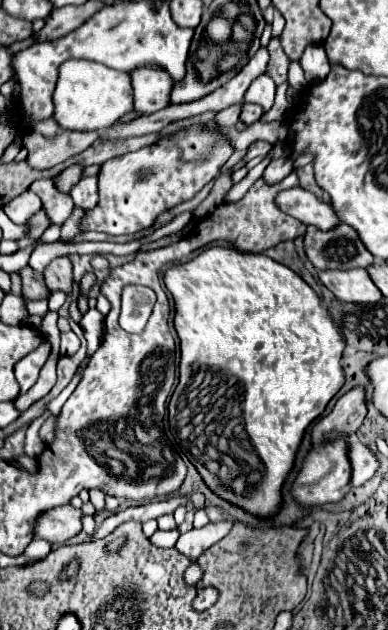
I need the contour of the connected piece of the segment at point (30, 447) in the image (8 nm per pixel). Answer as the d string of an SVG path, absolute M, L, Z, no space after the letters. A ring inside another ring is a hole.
M46 412L42 418L34 420L34 422L30 424L30 428L26 430L26 440L24 440L24 454L26 454L28 458L32 458L32 460L36 460L36 458L40 456L40 452L46 448L46 446L44 446L44 442L40 440L40 436L38 436L38 430L40 430L42 422L44 422L48 416L50 416L50 412Z

